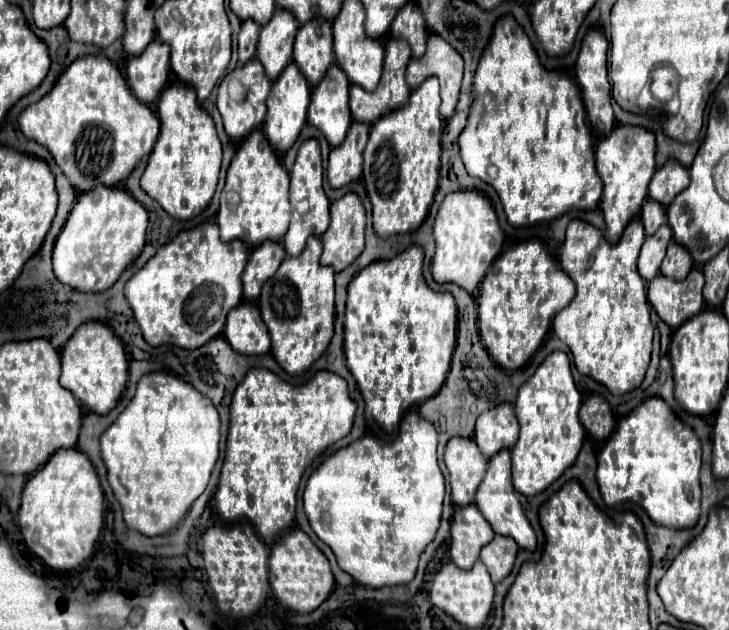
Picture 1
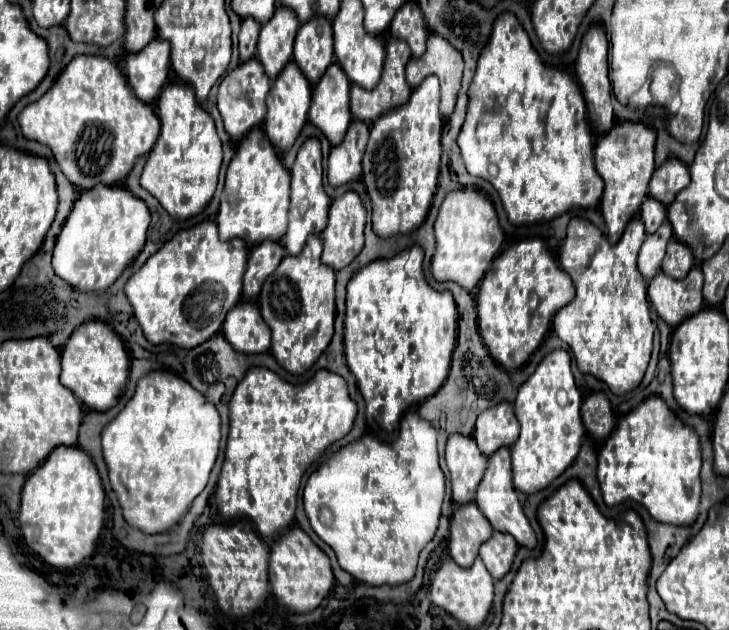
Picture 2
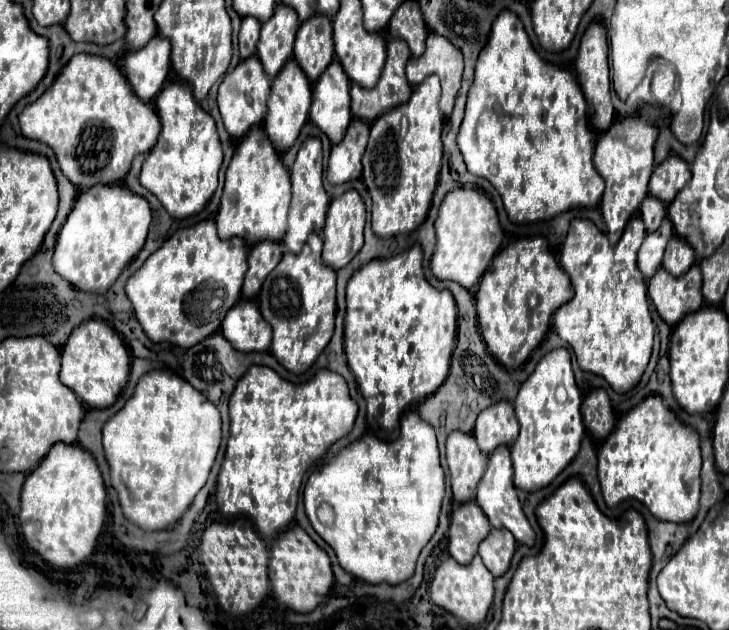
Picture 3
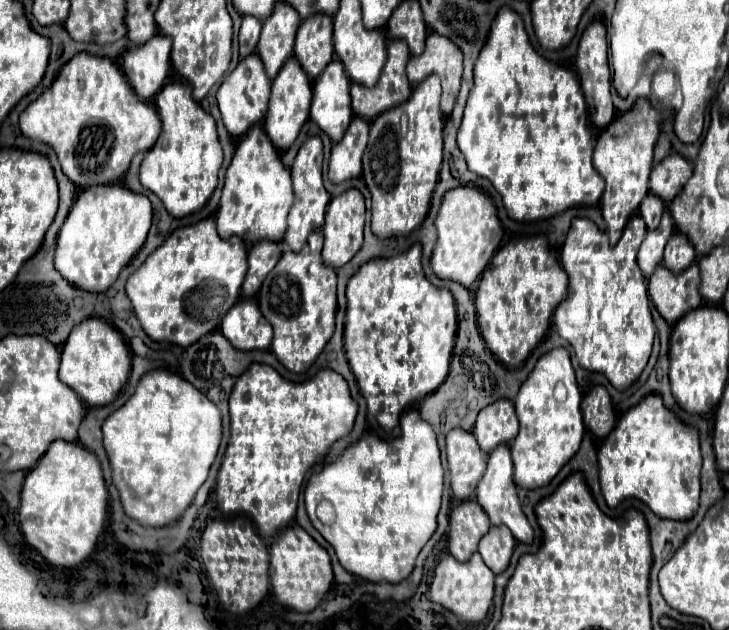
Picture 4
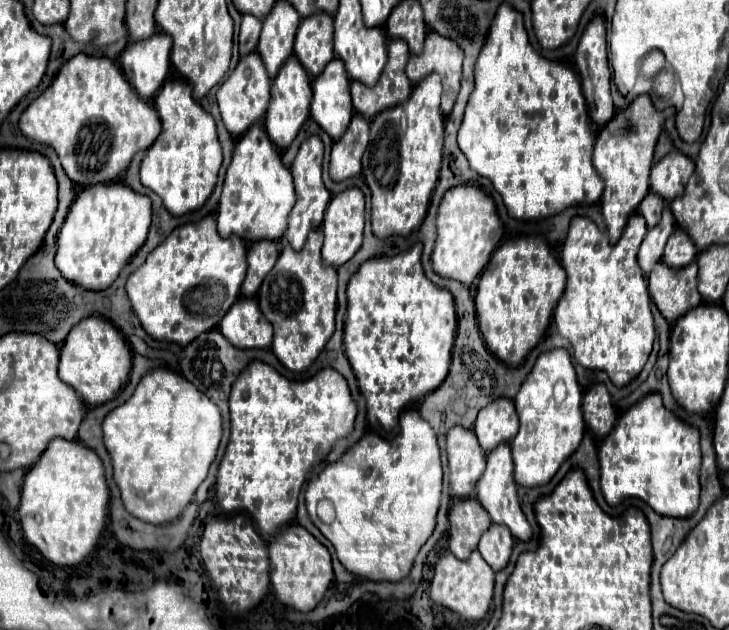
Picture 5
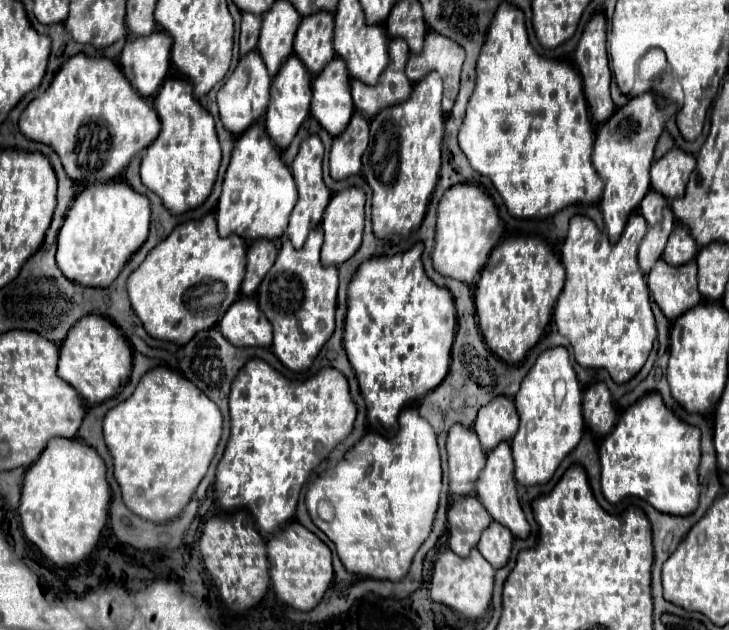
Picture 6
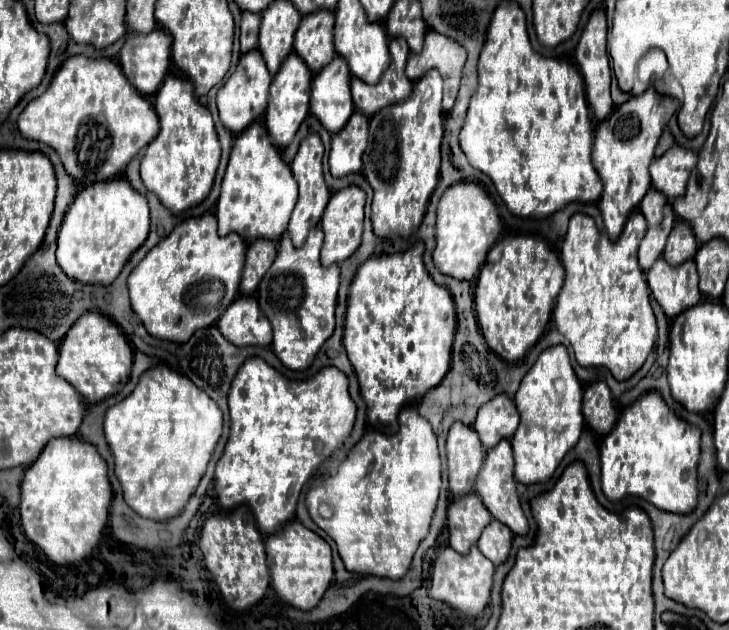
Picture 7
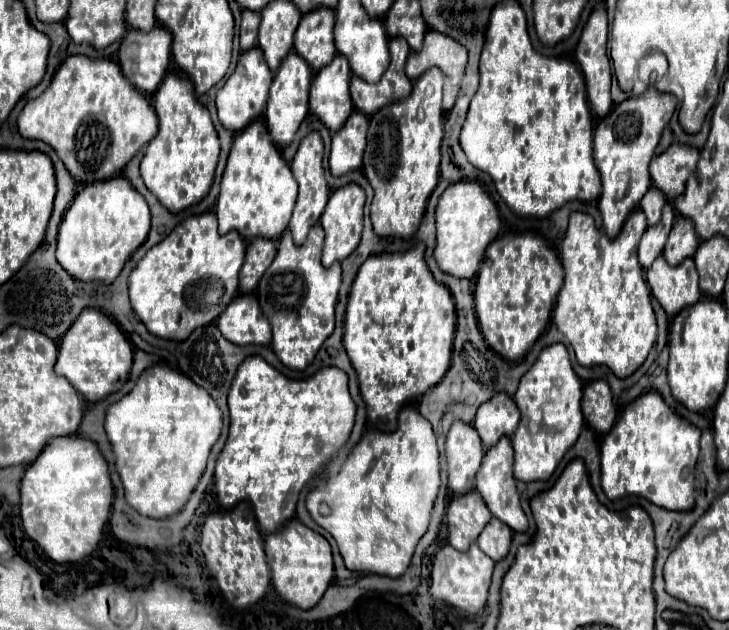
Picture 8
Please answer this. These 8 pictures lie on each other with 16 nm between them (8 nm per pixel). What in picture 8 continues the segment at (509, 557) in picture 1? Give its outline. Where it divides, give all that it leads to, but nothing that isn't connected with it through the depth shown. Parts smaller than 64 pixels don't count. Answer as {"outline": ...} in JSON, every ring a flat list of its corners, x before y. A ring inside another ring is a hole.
{"outline":[[496,516,490,518,490,522,486,524,486,528,478,536,480,548,492,560,500,560,500,558,506,556,506,552,510,548,510,540,512,540,512,528,508,528,508,524,504,524,502,520,498,520]]}

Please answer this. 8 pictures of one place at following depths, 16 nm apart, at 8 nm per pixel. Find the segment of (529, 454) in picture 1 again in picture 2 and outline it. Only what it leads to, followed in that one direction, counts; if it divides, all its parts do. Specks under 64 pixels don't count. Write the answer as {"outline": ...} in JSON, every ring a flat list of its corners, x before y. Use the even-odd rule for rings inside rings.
{"outline":[[566,350,550,352,536,366,534,374,520,386,518,398,514,402,514,410,520,422,520,436,512,444,510,452,514,484,518,490,534,494,546,488,556,476,566,470,566,466,572,464,584,436,580,404,582,396,574,382,570,354]]}

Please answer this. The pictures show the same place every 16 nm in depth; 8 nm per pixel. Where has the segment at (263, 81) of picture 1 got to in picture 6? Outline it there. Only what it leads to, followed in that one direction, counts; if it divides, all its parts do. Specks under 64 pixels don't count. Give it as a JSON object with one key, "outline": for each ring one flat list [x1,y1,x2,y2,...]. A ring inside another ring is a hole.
{"outline":[[248,52,246,56,240,58,236,70,230,74,230,78,218,90,218,96,216,96,220,120,226,126,226,130,230,130,232,134,240,134,240,132,244,132,244,128,248,128,248,124,254,124,256,120,260,120,264,116,268,96,270,96,268,94,270,82,272,82,272,78,270,78,266,64,258,52]]}

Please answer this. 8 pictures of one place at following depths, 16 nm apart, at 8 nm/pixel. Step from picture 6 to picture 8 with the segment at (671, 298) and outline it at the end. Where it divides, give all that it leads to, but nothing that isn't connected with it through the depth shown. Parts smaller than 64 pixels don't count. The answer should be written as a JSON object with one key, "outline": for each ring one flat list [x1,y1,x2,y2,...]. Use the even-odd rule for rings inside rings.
{"outline":[[660,254,646,270,646,280,652,294,670,316,680,312,680,308,694,304,694,300,702,298,692,258,684,258,678,266,672,268]]}

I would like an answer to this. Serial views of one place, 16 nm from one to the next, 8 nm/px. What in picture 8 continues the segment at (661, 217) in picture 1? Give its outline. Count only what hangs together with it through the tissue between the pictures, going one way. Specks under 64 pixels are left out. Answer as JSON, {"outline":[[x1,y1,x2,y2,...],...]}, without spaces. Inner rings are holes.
{"outline":[[650,186,648,192,640,200,640,208,646,214,648,224,656,224,656,220,660,220,660,214,662,214,662,206,664,204,666,204,664,192,660,192,656,186]]}

